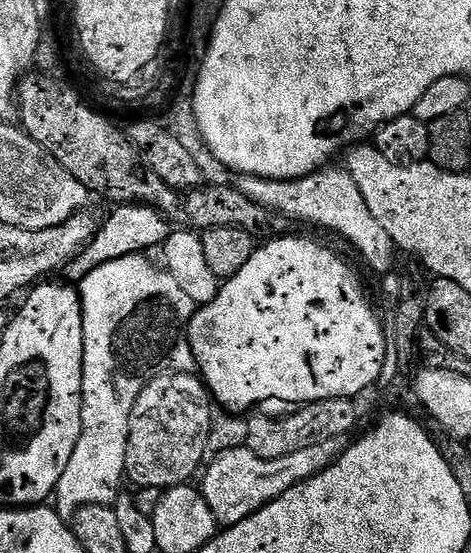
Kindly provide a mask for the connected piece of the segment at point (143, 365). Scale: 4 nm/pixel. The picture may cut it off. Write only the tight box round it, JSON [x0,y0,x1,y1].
[56,254,196,514]

